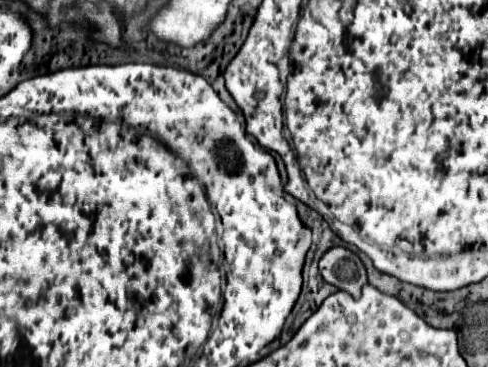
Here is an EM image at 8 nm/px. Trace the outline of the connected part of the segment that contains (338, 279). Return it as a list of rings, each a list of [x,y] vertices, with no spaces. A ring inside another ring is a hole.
[[[331,247],[325,251],[319,261],[319,271],[327,283],[335,285],[337,289],[345,289],[351,295],[357,295],[367,283],[361,259],[345,247]]]

